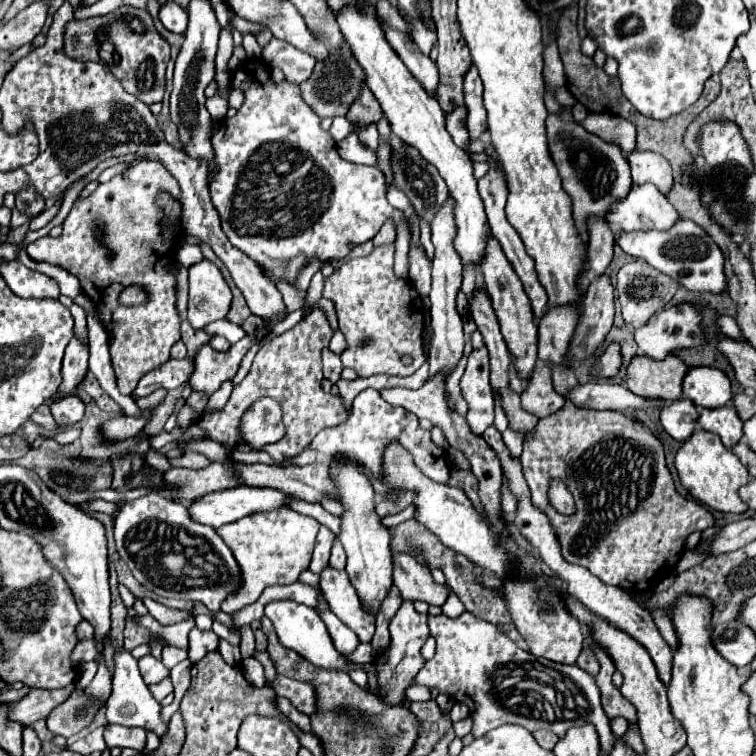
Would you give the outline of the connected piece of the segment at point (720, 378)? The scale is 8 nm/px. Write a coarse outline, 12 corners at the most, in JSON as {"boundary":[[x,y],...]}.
{"boundary":[[690,367],[682,395],[708,409],[732,399],[728,377]]}

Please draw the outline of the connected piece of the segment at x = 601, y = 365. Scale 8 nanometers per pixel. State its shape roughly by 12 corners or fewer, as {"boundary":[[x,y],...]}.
{"boundary":[[610,345],[592,373],[612,377],[620,367],[620,347]]}

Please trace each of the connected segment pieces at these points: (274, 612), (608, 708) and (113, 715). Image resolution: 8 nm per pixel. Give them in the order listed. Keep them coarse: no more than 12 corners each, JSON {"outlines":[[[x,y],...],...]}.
{"outlines":[[[270,601],[264,615],[280,643],[320,669],[352,663],[330,639],[314,607]],[[588,633],[600,661],[596,685],[608,713],[636,721],[636,709],[612,683],[616,665],[608,651]],[[116,655],[108,723],[166,733],[138,661]]]}

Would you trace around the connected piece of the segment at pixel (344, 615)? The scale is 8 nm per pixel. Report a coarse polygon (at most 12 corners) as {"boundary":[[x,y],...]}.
{"boundary":[[324,569],[320,585],[340,621],[370,643],[374,621],[348,581]]}

